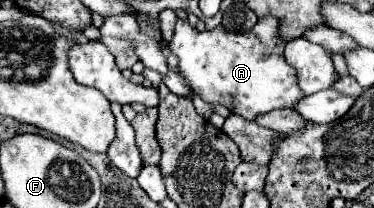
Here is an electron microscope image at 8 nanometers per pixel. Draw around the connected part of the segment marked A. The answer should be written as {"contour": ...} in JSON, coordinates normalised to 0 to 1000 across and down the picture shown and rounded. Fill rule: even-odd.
{"contour":[[[703,77],[687,96],[687,115],[644,163],[607,154],[596,125],[580,125],[570,144],[527,154],[500,96],[473,96],[463,135],[463,183],[452,202],[452,240],[479,279],[479,346],[505,394],[511,433],[537,462],[559,500],[602,510],[618,548],[650,558],[655,577],[682,577],[698,548],[714,548],[725,529],[746,519],[789,519],[789,500],[810,471],[810,442],[794,404],[794,346],[778,308],[767,308],[757,240],[767,192],[746,163],[746,96],[735,77]]]}

